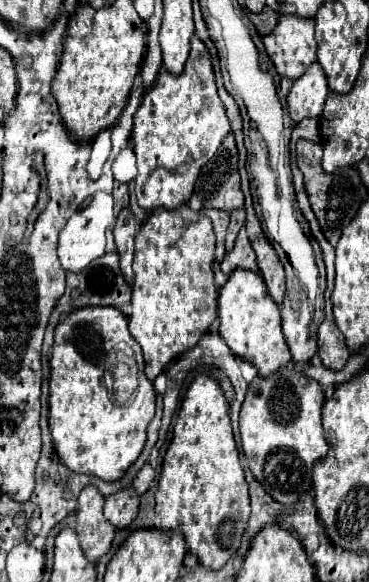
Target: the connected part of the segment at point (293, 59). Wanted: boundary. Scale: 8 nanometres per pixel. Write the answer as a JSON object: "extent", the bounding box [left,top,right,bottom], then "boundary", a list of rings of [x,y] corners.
{"extent":[263,16,315,80],"boundary":[[[281,16],[277,28],[263,38],[263,44],[277,74],[297,80],[315,62],[315,20]]]}

